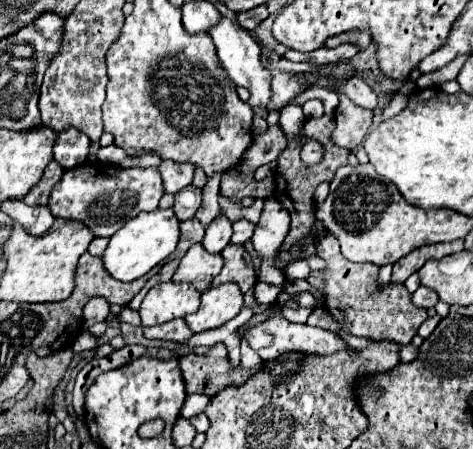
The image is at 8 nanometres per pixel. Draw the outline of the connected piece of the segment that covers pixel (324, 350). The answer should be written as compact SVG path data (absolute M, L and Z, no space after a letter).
M276 308L276 312L262 324L254 326L254 328L248 328L244 332L248 344L256 350L256 354L268 362L268 360L274 360L276 356L284 354L284 352L304 352L304 354L336 354L340 350L352 350L338 334L330 332L330 330L322 330L322 328L312 328L308 324L292 324L288 320L284 320L280 316L280 310Z

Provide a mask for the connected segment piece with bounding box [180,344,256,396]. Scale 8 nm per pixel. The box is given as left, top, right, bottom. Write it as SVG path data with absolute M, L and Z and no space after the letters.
M214 344L206 354L186 354L180 358L180 370L186 380L188 394L200 392L214 396L220 388L244 384L256 370L232 370L224 344Z

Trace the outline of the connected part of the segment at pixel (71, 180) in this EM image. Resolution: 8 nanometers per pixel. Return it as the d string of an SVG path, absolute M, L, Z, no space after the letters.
M80 164L66 170L60 184L50 194L50 210L54 216L76 218L86 222L94 236L112 236L126 218L134 218L142 210L158 208L164 194L158 168L118 168L110 164Z

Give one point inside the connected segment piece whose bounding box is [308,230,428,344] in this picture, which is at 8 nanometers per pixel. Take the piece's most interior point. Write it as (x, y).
(361, 306)

